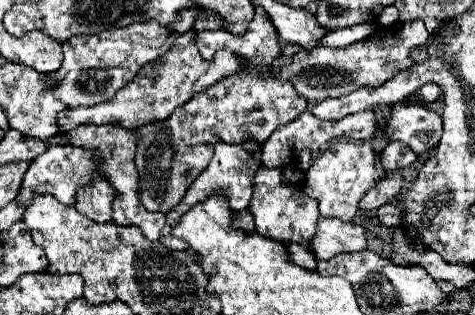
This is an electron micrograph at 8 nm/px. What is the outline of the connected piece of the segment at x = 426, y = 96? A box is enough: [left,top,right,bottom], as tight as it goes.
[415,84,441,102]

